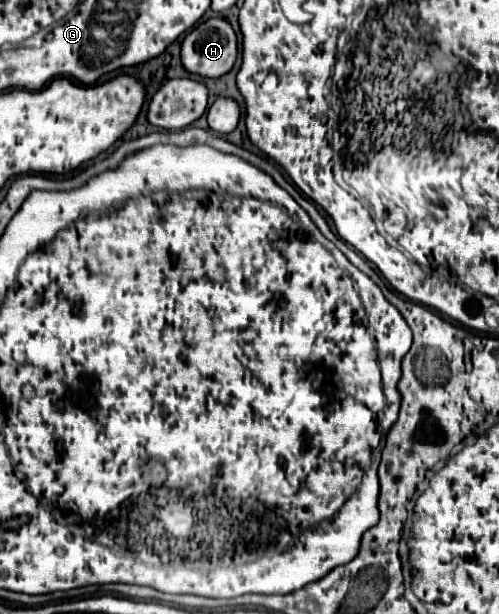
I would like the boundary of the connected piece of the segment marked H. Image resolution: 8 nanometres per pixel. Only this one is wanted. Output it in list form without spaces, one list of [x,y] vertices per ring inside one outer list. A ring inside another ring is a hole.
[[[213,17],[199,23],[183,41],[181,45],[181,61],[189,73],[197,73],[203,77],[221,77],[231,71],[237,61],[237,35],[227,19]]]

